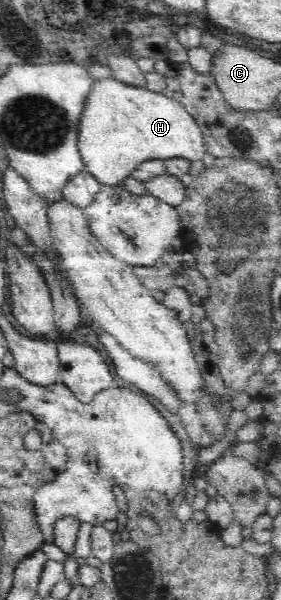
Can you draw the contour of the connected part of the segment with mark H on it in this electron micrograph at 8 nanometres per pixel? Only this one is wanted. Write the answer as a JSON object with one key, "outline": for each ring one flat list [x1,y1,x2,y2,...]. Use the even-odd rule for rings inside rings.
{"outline":[[112,76,96,79,91,87,79,123,78,147,85,163,85,170,89,171,102,186,121,185,143,161,184,158,191,163,200,161,207,153,202,130,192,114,188,113,179,101,166,97,163,93,150,91,146,87,128,86,114,80]]}

